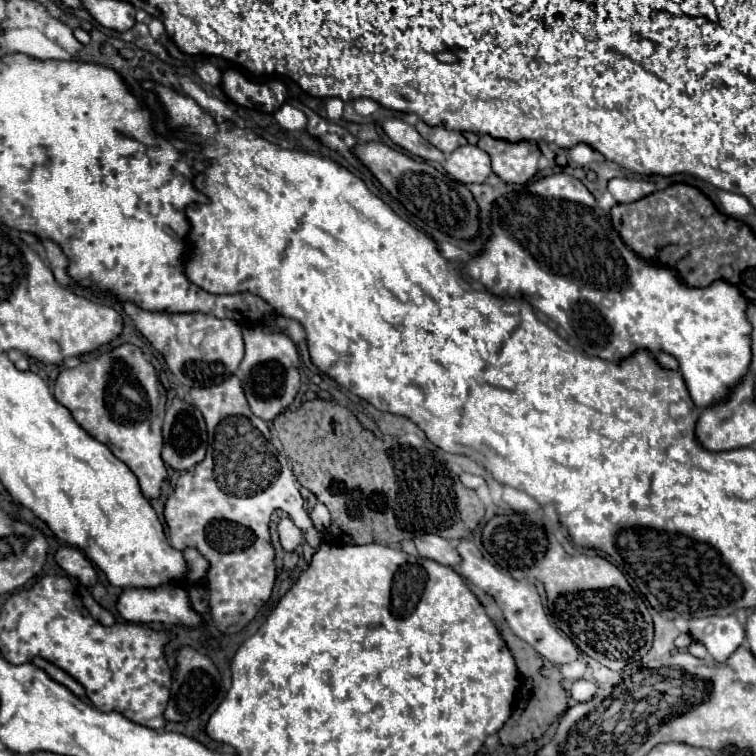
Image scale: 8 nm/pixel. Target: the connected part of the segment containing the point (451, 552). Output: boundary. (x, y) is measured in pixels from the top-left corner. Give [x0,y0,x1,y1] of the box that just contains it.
[412,533,458,567]

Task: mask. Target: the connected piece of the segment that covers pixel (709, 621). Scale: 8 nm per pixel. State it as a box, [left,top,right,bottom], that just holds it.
[690,615,744,661]

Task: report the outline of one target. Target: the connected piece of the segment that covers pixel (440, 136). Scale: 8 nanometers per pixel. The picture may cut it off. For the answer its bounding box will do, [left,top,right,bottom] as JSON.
[416,121,468,155]

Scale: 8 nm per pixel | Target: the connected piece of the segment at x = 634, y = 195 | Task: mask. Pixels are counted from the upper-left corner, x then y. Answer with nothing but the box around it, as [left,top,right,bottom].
[608,177,656,203]

